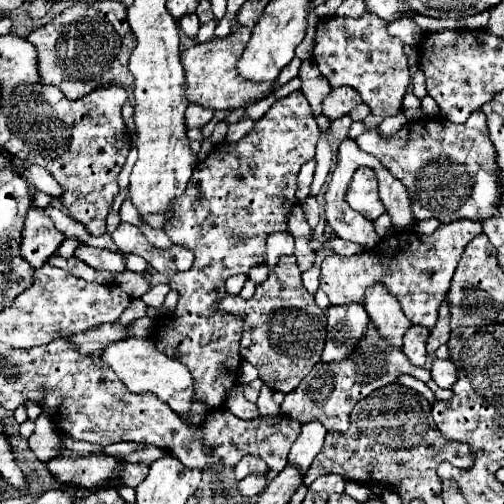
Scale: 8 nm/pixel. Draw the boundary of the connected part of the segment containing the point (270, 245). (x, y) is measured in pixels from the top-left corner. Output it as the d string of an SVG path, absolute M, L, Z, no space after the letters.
M276 232L268 236L266 242L266 262L270 266L270 270L274 268L274 262L282 254L290 256L292 252L294 252L294 236L290 232Z

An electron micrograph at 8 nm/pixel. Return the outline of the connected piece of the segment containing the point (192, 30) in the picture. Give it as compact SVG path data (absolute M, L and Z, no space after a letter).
M184 14L180 20L178 20L182 32L188 36L188 38L194 38L198 34L198 28L200 28L200 20L196 14Z

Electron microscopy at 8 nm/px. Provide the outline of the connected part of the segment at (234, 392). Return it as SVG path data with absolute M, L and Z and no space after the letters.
M240 384L234 386L234 388L228 392L226 410L230 410L236 418L242 418L242 420L252 420L252 418L258 418L258 416L260 416L256 404L252 404L252 402L248 402L248 400L244 398Z

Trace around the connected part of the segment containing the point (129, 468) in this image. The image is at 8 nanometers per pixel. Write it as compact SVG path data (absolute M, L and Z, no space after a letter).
M124 464L122 468L122 482L130 488L136 488L148 474L148 466L144 464Z

